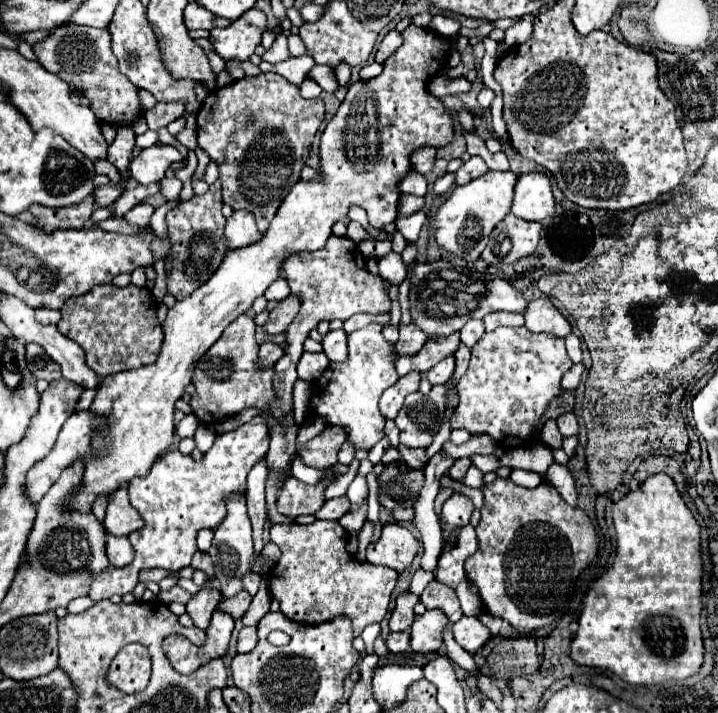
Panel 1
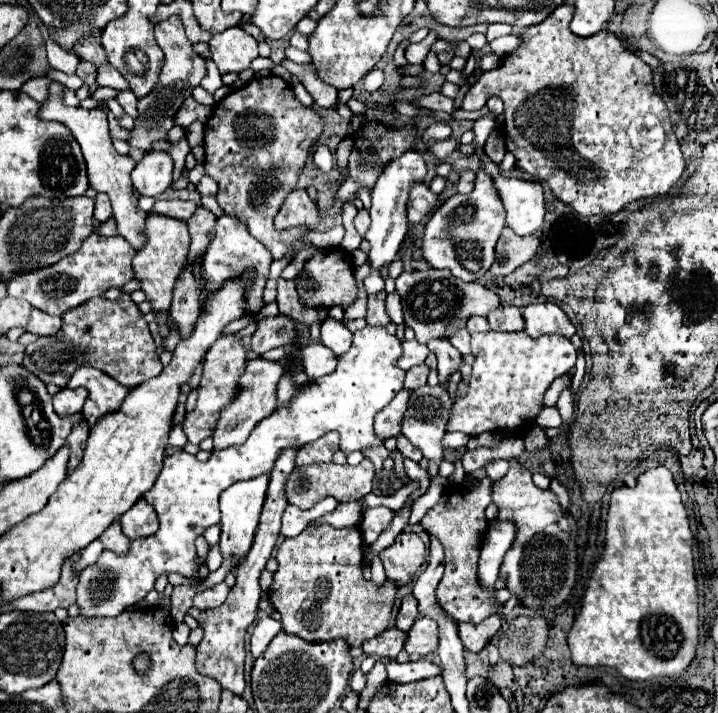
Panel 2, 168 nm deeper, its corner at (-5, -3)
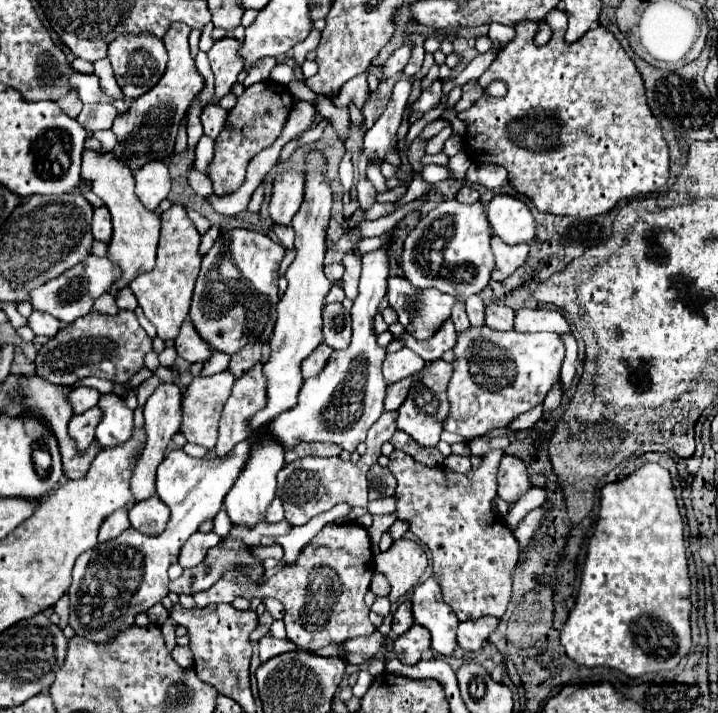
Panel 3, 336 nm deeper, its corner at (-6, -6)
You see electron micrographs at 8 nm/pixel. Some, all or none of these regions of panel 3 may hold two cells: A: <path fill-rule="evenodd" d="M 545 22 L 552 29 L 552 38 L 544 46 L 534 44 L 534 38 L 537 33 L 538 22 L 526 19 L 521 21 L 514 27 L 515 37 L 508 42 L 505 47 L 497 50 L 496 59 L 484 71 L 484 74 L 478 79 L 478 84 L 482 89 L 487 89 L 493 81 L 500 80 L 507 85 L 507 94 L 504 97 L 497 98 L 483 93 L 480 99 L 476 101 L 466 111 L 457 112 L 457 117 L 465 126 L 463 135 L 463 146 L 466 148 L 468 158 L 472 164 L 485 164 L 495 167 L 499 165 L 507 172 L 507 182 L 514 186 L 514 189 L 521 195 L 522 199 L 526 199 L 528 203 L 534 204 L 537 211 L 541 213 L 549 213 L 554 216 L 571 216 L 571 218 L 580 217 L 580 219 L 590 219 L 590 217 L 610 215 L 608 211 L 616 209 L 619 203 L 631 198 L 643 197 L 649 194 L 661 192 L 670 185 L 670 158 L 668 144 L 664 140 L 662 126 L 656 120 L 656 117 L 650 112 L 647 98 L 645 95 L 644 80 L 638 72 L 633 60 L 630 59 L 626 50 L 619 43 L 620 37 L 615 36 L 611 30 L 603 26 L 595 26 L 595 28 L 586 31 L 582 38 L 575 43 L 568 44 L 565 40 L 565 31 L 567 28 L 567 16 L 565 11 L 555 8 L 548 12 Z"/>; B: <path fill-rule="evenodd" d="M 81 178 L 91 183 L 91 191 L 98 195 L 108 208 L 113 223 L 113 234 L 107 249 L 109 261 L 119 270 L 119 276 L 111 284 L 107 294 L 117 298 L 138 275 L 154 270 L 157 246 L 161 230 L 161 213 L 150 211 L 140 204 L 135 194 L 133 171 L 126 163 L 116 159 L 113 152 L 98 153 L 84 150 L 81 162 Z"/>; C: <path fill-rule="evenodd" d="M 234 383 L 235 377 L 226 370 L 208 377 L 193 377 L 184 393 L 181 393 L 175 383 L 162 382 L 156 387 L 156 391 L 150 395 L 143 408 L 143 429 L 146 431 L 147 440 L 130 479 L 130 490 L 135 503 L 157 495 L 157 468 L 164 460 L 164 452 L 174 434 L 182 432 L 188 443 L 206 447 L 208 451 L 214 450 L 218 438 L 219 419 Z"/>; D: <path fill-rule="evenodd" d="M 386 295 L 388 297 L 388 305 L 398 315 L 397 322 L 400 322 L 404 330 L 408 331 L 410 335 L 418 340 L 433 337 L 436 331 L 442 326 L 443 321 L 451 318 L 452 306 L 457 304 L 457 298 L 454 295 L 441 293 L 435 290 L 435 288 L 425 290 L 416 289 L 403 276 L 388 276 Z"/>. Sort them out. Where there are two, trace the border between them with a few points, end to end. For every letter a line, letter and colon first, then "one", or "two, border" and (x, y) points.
A: one
B: one
C: two, border (182, 393), (181, 412), (179, 431)
D: one

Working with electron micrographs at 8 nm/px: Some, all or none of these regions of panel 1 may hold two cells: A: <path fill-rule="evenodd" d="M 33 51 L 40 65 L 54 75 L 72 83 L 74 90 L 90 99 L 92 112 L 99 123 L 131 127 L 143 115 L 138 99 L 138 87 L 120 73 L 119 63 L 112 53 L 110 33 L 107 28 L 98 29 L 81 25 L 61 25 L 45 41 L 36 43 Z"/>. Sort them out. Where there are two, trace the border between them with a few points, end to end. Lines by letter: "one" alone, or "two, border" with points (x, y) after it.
A: one

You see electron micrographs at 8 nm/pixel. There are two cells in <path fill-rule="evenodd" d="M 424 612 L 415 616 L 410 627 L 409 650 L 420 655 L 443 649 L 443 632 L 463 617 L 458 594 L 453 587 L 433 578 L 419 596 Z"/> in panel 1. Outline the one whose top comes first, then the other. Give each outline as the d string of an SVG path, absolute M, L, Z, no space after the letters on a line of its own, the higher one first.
M435 578L424 588L423 593L419 596L419 602L423 603L424 610L440 609L441 612L444 612L444 615L448 616L450 625L463 617L463 611L455 588L441 584Z
M440 609L424 610L410 627L409 650L420 655L437 653L443 649L443 632L449 625L448 616Z

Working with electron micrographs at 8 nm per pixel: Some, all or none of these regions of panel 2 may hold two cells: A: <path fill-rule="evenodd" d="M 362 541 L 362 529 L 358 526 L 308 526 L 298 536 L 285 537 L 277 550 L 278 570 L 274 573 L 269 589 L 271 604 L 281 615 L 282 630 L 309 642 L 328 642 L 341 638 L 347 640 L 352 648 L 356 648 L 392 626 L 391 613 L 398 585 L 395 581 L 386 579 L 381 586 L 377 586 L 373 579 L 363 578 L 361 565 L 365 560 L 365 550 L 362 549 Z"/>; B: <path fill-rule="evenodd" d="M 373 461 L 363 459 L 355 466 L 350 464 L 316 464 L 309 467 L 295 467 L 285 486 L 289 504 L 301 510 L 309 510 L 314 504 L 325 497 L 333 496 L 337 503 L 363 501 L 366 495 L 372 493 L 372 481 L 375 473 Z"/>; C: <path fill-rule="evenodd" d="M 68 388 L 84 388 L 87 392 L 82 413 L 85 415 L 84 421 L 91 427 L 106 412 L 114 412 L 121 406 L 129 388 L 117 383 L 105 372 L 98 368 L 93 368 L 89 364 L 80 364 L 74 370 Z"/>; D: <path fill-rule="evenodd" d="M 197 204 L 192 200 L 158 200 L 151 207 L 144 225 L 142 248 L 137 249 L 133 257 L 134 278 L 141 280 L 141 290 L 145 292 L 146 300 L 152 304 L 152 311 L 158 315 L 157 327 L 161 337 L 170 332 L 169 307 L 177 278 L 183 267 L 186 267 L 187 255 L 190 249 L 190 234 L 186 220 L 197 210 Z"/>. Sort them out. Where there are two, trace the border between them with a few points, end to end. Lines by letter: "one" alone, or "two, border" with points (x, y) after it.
A: one
B: one
C: one
D: two, border (148, 215), (153, 213), (168, 215), (185, 222)

